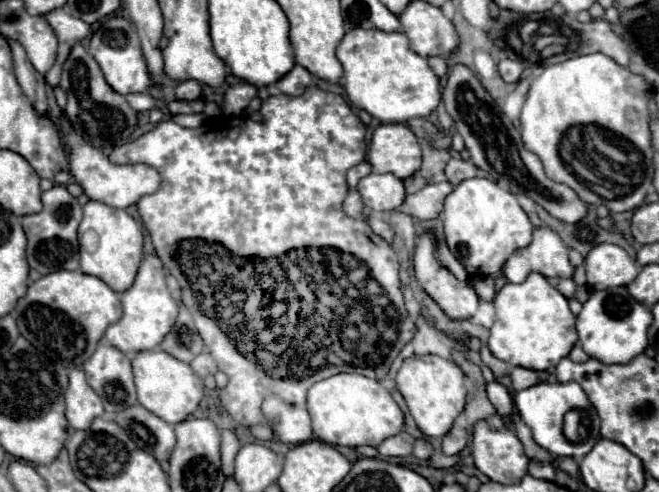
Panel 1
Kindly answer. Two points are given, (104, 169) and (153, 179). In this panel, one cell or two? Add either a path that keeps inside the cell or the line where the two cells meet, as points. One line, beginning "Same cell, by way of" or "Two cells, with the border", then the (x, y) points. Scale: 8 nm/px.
Same cell, by way of (137, 184)

